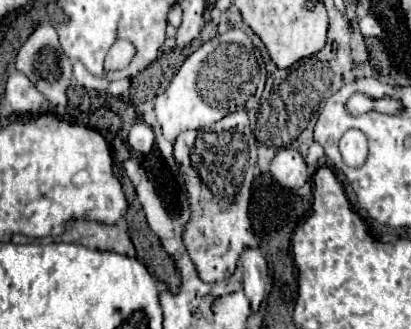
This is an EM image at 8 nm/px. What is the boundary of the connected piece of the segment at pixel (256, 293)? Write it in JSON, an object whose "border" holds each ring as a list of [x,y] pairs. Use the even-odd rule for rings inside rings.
{"border":[[[244,248],[240,262],[244,268],[244,290],[250,298],[252,310],[258,310],[258,306],[266,298],[266,286],[270,282],[264,254],[260,248]]]}

